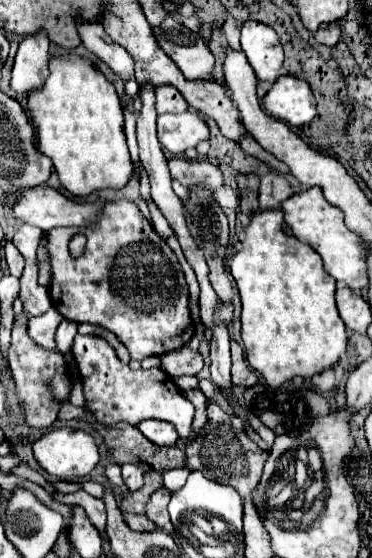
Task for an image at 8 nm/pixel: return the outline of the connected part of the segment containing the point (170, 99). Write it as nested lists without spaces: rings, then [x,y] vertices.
[[[157,86],[155,88],[155,110],[157,114],[165,112],[185,112],[189,104],[183,100],[183,96],[173,86]]]

